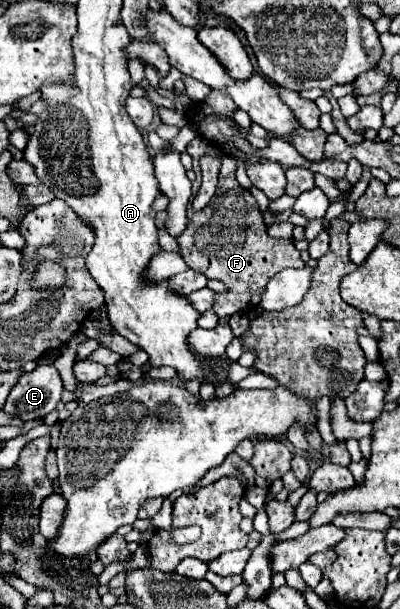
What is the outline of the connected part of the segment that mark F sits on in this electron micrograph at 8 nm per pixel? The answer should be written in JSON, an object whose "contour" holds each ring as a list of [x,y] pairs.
{"contour":[[[218,175],[218,189],[212,201],[196,213],[188,207],[188,225],[176,241],[182,247],[182,257],[186,257],[194,271],[228,285],[230,291],[214,296],[212,309],[218,317],[230,317],[232,313],[258,307],[270,277],[286,267],[304,267],[294,241],[274,239],[268,235],[256,199],[238,185],[236,177],[234,181],[220,181]]]}

